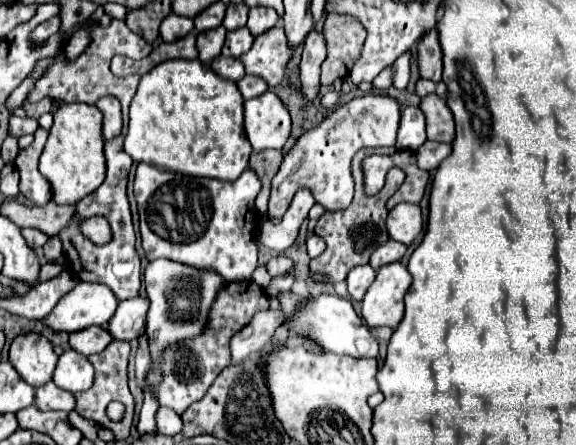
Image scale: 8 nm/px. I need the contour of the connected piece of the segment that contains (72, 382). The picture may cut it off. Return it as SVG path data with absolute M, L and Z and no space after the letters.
M70 349L60 355L58 367L54 371L54 383L60 389L70 393L82 393L92 387L92 381L94 381L94 367L82 353Z

